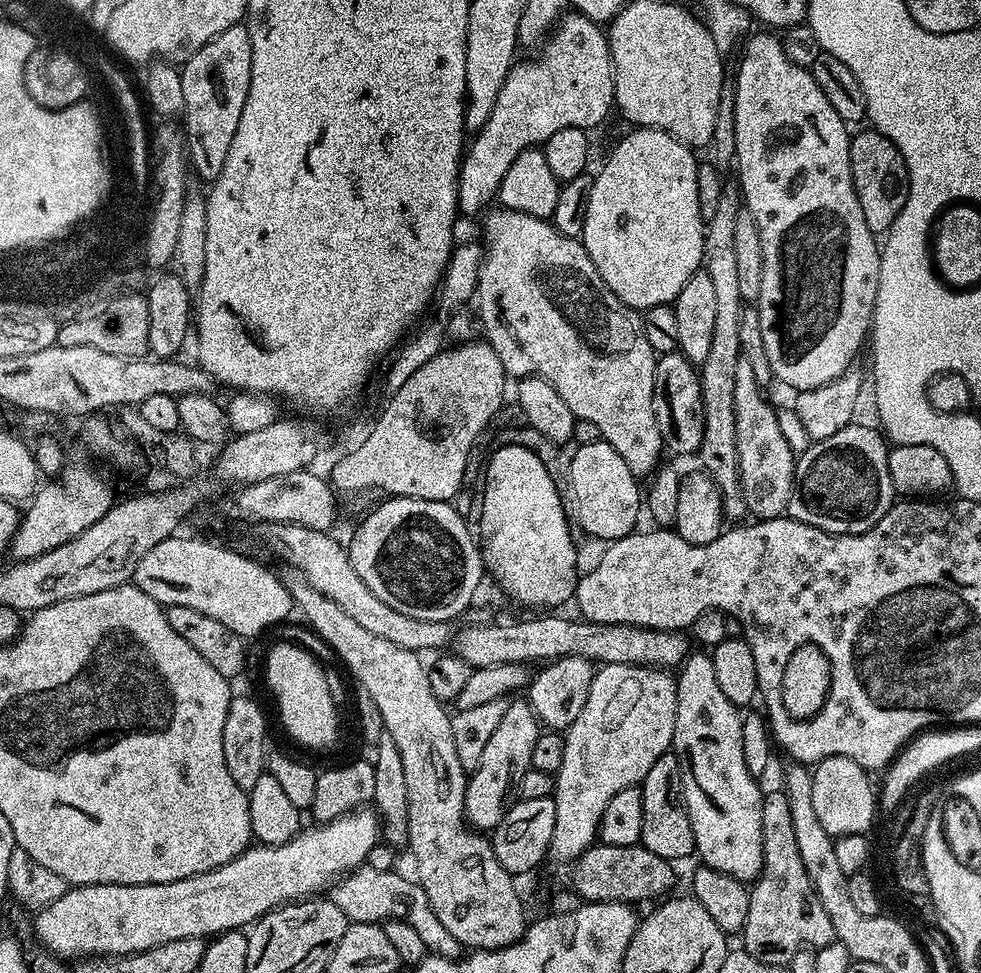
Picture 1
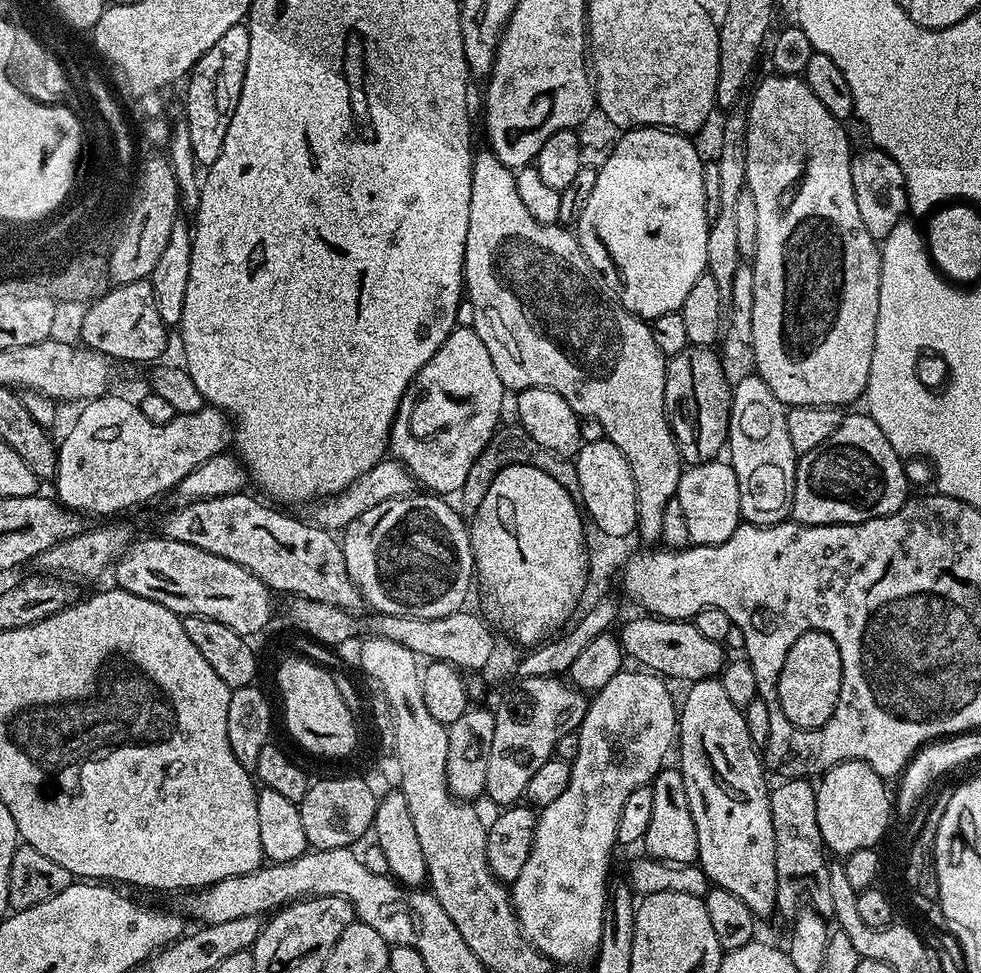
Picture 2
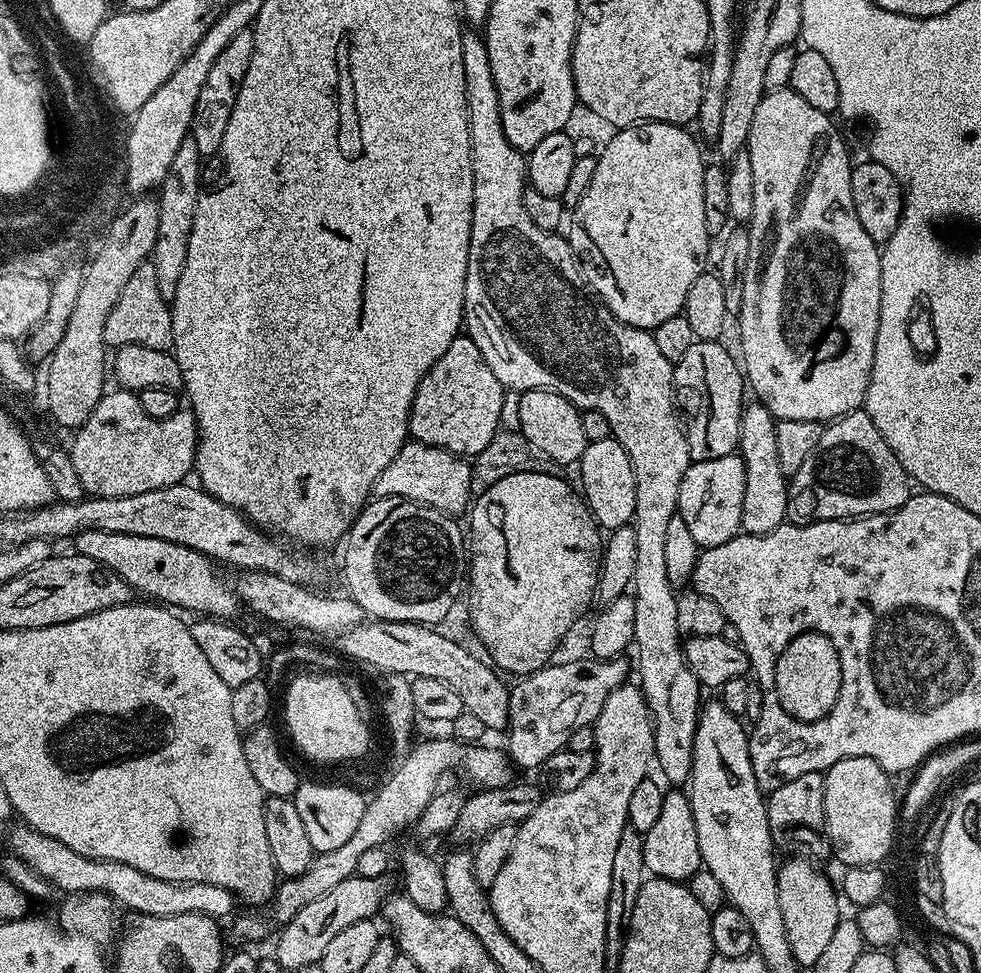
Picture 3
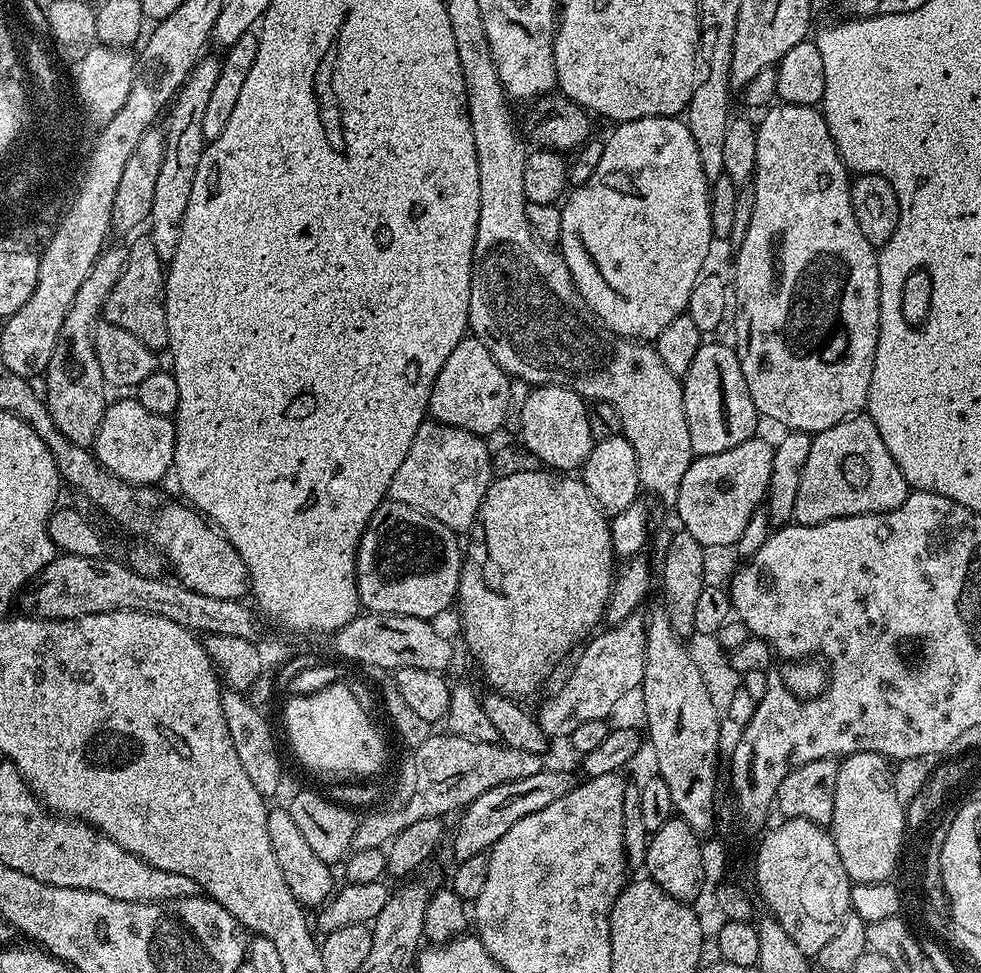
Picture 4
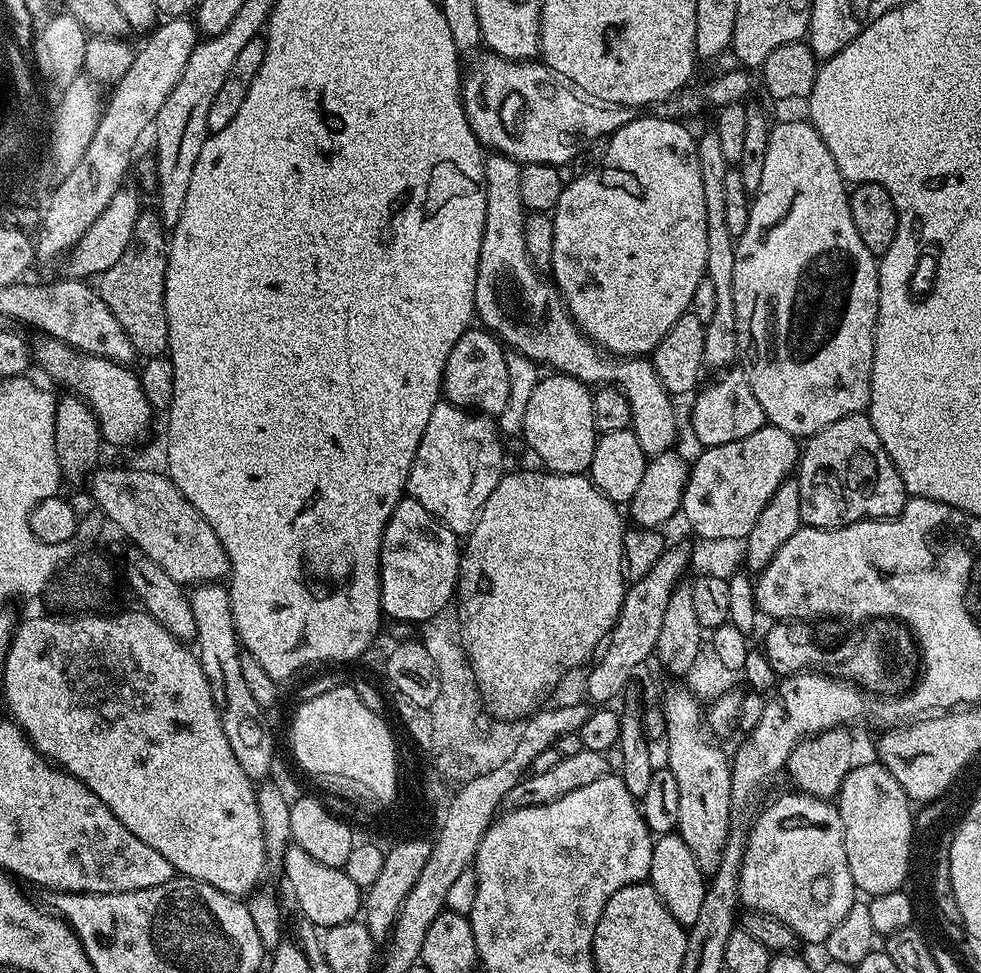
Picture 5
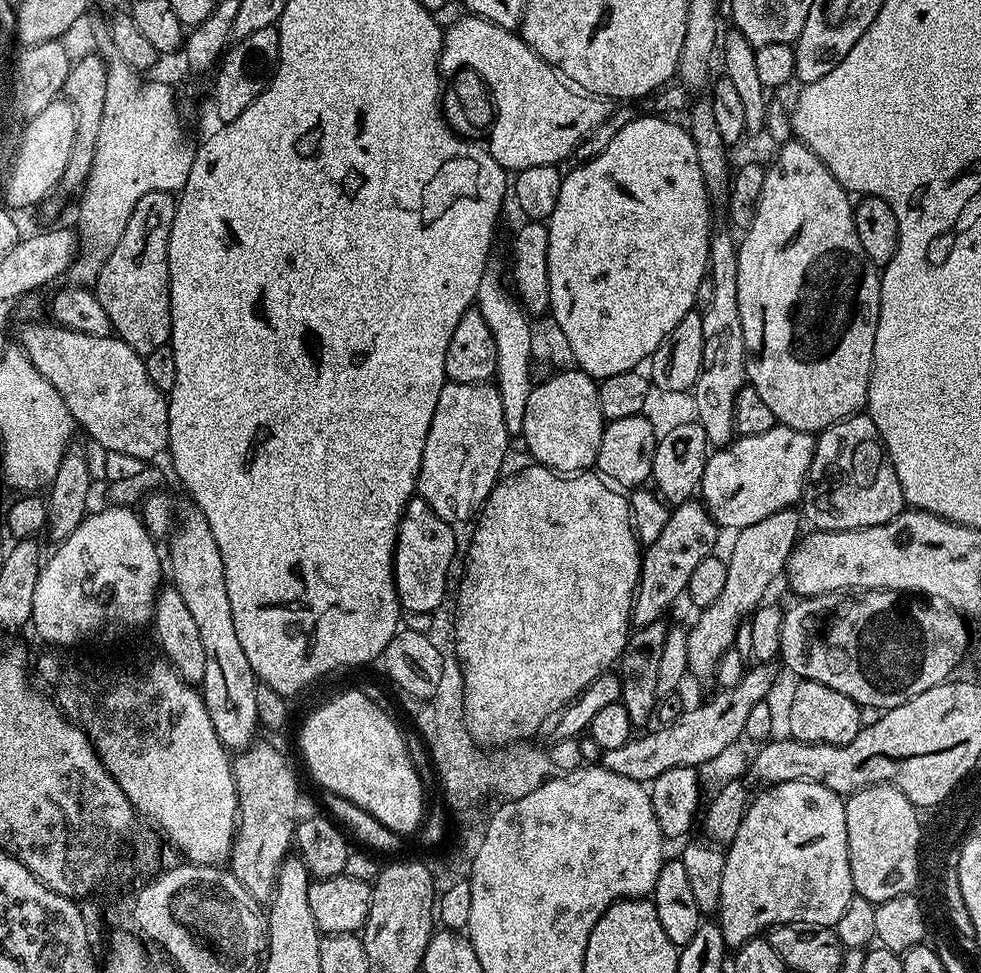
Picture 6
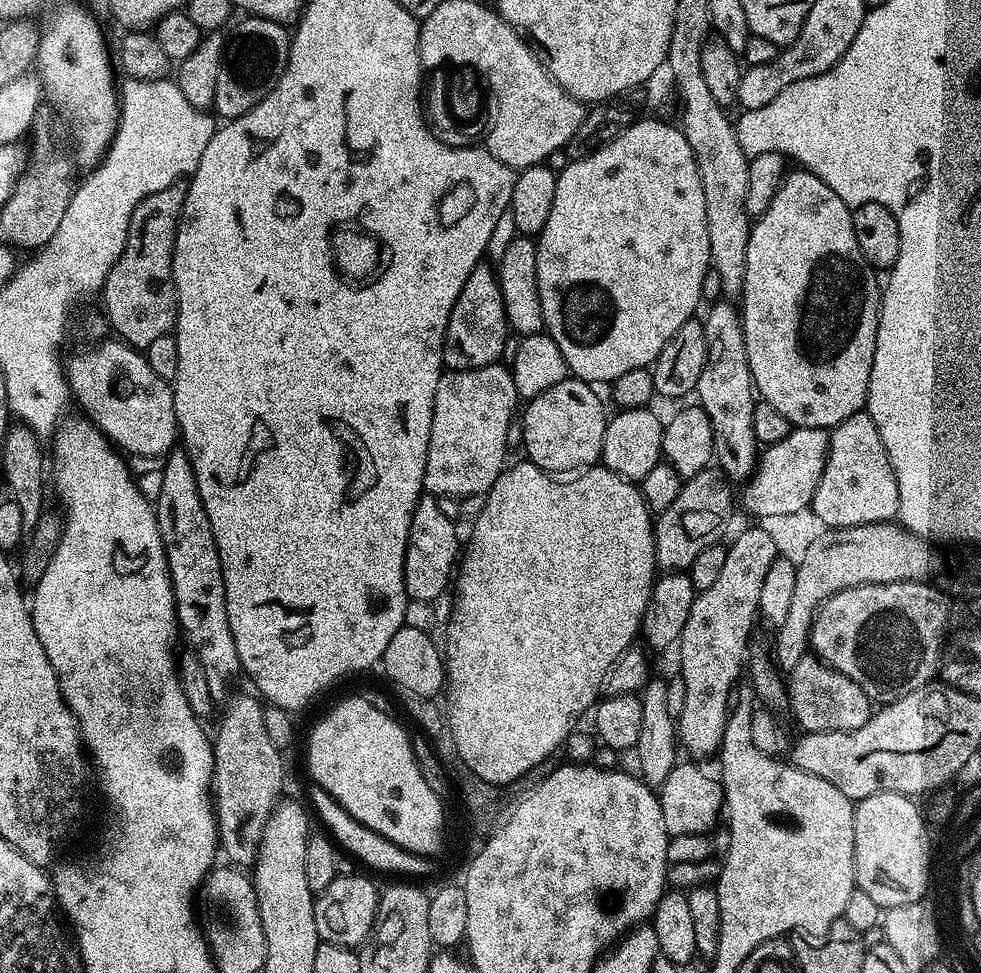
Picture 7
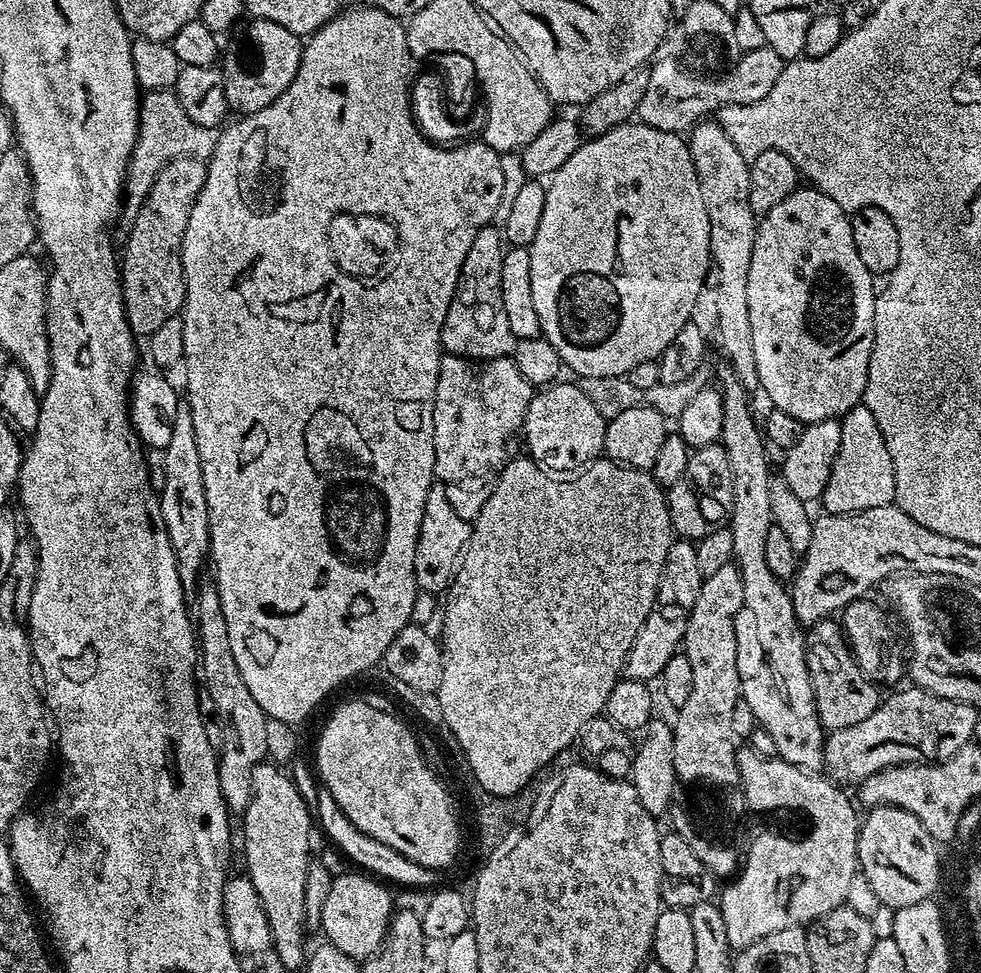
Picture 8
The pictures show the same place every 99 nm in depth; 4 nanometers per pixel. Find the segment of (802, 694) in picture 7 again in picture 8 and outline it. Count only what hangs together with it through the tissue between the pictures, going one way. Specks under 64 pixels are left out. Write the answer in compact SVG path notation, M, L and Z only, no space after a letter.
M835 619L819 620L807 629L804 661L810 674L816 713L825 730L837 732L846 726L858 726L858 722L866 722L866 718L870 718L870 714L874 714L876 707L882 703L882 695L876 689L879 687L864 675L848 646L843 627Z

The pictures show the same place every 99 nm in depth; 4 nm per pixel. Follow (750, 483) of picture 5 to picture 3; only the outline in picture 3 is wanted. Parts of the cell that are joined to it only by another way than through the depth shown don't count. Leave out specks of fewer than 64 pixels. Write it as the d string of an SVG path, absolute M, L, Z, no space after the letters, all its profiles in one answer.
M739 454L698 460L688 465L682 478L682 490L678 490L678 514L701 549L722 546L741 531L746 474L744 460Z

